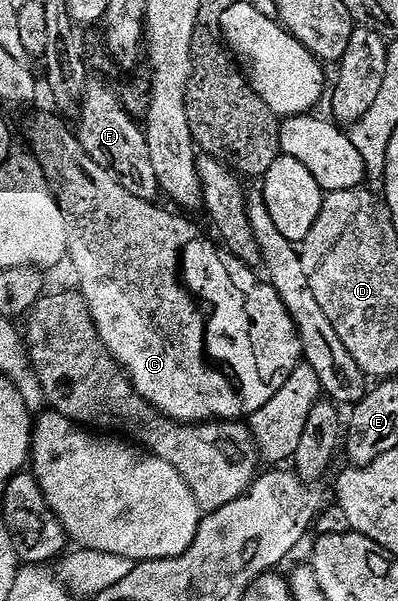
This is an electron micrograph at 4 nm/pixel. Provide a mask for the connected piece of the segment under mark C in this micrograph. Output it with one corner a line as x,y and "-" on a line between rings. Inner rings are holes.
38,113
26,125
26,137
30,140
30,149
35,153
36,162
43,169
43,175
47,177
48,187
52,195
59,203
60,211
63,212
64,219
67,220
69,264
74,264
74,273
78,276
80,292
88,303
92,319
96,323
98,338
106,344
107,351
113,355
115,361
124,370
129,382
135,391
148,402
152,407
156,407
165,417
171,417
174,421
183,423
205,423
208,421
233,421
241,422
248,419
264,403
268,403
274,398
295,369
303,364
302,340
298,338
298,328
294,325
294,320
288,315
280,295
276,295
273,284
258,281
258,277
251,266
245,265
239,257
227,251
225,248
213,245
210,241
198,237
198,229
190,221
185,221
177,212
169,213
166,209
161,209
161,204
136,199
115,179
113,173
100,163
96,163
84,151
84,147
79,143
75,130
70,129
58,117
53,117
50,113

